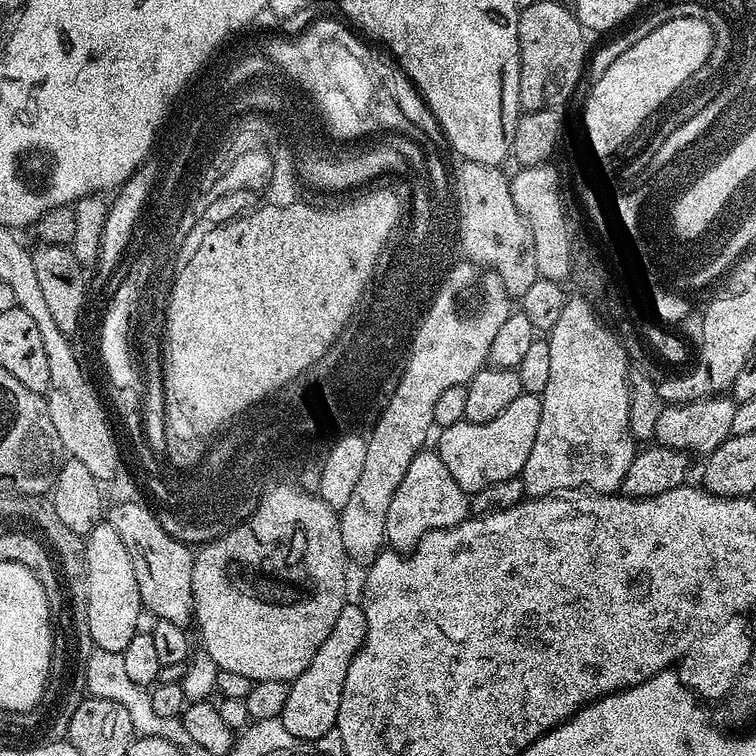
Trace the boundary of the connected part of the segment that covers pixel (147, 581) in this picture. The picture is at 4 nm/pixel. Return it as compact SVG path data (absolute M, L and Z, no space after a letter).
M124 500L112 509L107 509L106 523L118 530L122 546L134 562L134 578L138 578L140 603L152 602L151 611L155 617L166 622L174 622L179 628L187 629L194 618L186 618L192 611L192 558L193 549L176 540L160 525L157 513L144 504Z

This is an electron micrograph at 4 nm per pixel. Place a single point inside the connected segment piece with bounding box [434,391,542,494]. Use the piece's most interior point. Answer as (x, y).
(478, 454)

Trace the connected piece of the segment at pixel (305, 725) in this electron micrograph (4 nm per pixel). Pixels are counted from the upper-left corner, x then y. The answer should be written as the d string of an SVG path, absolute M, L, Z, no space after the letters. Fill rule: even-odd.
M345 602L342 614L334 621L334 630L326 634L326 642L318 646L318 654L310 658L310 666L289 683L289 698L279 716L282 726L299 740L317 740L333 731L338 718L338 706L342 702L342 686L346 682L346 670L366 636L366 614L359 603Z

